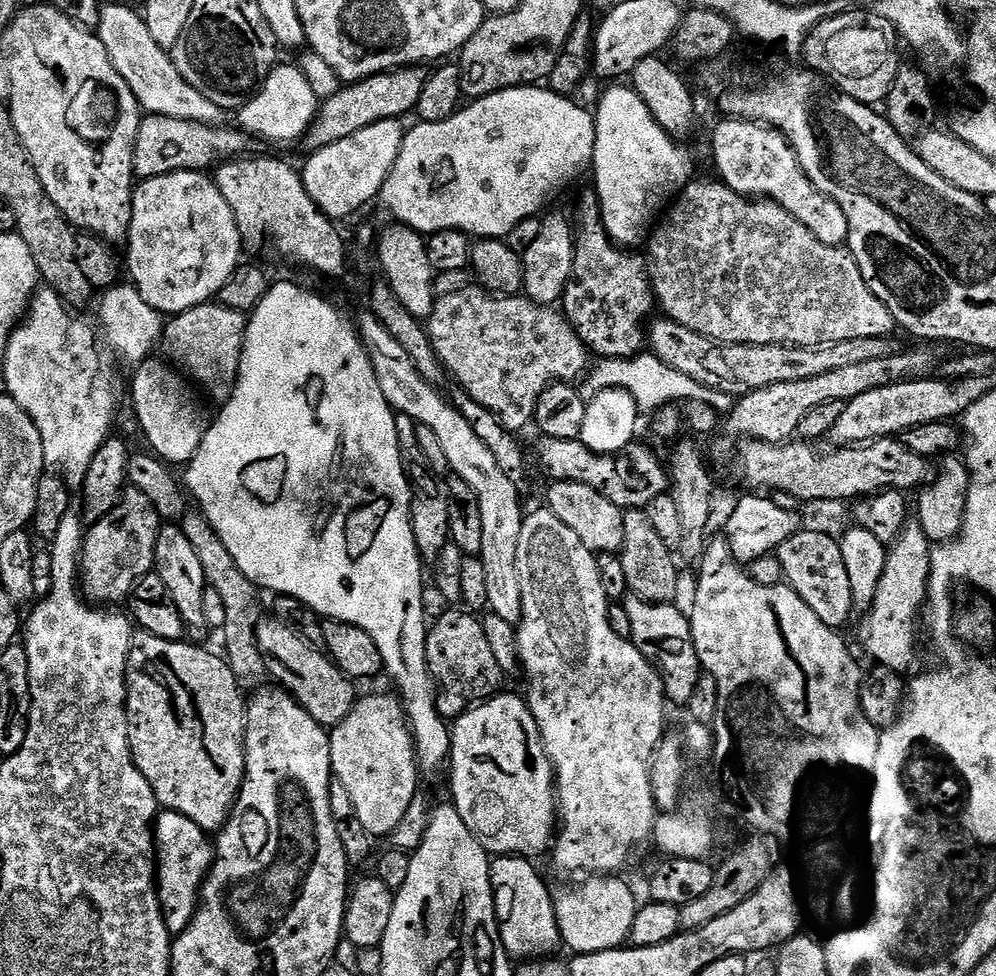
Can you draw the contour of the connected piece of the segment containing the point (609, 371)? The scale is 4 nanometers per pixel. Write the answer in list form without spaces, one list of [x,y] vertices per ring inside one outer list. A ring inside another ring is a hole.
[[[643,352],[637,356],[626,359],[599,359],[585,375],[581,381],[578,391],[580,399],[585,403],[592,401],[603,390],[620,388],[626,390],[635,398],[636,407],[639,411],[646,411],[650,414],[659,408],[667,407],[676,403],[678,400],[688,400],[689,403],[705,404],[713,408],[720,414],[727,414],[732,411],[735,404],[735,397],[725,392],[716,391],[712,387],[698,383],[696,379],[690,378],[674,370],[673,367],[667,366],[651,352]]]

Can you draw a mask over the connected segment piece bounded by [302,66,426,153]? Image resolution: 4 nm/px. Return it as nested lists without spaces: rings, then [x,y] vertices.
[[[409,66],[394,68],[391,72],[379,72],[365,80],[345,83],[329,100],[323,101],[316,109],[314,122],[309,126],[302,144],[308,147],[309,153],[334,146],[358,130],[366,130],[374,122],[383,120],[400,120],[404,115],[415,113],[418,98],[422,98],[422,86],[426,79],[423,67]]]

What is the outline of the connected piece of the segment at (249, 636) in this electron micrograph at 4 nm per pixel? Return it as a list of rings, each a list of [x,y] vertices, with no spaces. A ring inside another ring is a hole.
[[[185,511],[179,526],[186,534],[190,546],[196,551],[202,566],[202,574],[206,574],[206,582],[210,588],[218,590],[222,598],[222,606],[226,606],[226,622],[222,629],[224,635],[223,655],[226,657],[230,670],[236,675],[237,680],[247,682],[255,676],[264,676],[266,672],[266,661],[256,645],[256,625],[258,617],[262,612],[262,596],[255,584],[242,570],[238,570],[238,562],[234,562],[230,550],[226,550],[226,542],[218,538],[214,526],[199,511]]]

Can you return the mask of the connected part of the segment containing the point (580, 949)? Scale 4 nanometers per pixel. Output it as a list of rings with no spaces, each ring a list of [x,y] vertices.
[[[596,874],[573,892],[564,892],[555,901],[557,924],[563,947],[576,954],[601,952],[621,947],[631,937],[638,901],[624,878],[612,874]]]

